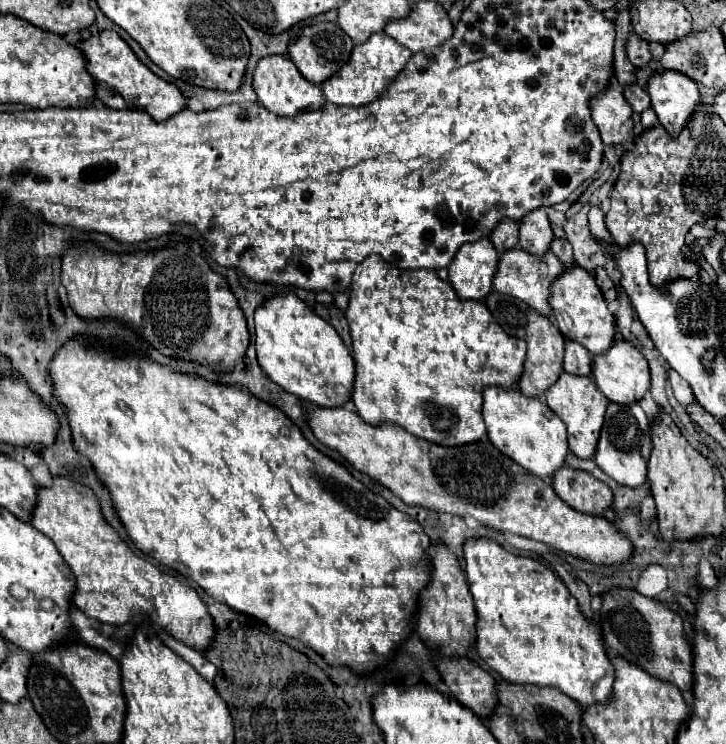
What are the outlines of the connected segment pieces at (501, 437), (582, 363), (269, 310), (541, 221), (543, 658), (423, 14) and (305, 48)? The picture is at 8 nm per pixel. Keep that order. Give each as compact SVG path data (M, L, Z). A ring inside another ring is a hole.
M489 387L485 389L483 419L491 443L525 471L537 477L553 477L565 465L565 455L569 453L565 423L541 399L527 399L519 389Z
M567 341L565 345L565 371L571 375L591 375L591 365L593 365L593 357L589 355L589 351L585 351L585 347L581 347L579 343Z
M293 293L277 295L255 311L255 347L261 369L287 393L319 407L341 407L351 401L355 379L353 357L337 331Z
M545 209L531 211L529 215L525 215L525 219L521 219L519 245L527 253L541 257L541 255L549 253L551 241L553 241L553 231L551 231L551 223L547 219Z
M491 539L465 541L463 567L479 615L477 651L483 661L491 657L491 663L487 665L493 671L497 671L509 683L555 687L585 707L593 705L593 701L601 705L611 703L615 669L605 651L601 623L591 621L581 613L577 601L571 597L571 593L557 575L537 575L539 567L543 567L539 561L513 555Z
M419 1L415 9L401 21L385 27L385 33L413 53L441 47L453 35L447 11L437 1Z
M333 23L305 25L301 29L301 35L297 39L293 39L291 45L289 45L289 57L293 59L293 63L297 65L301 75L305 75L305 79L309 79L311 83L317 83L317 85L321 85L325 79L329 79L329 75L335 75L349 61L349 59L343 59L343 57L351 55L351 51L353 51L351 37L347 37Z

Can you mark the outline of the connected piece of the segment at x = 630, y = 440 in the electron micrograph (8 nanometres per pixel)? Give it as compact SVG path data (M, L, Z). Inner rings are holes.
M609 403L605 419L609 419L609 421L603 423L597 453L595 453L595 463L609 477L613 477L617 483L621 483L625 487L643 485L647 481L647 461L649 461L649 455L653 449L651 435L649 435L651 425L649 425L647 415L643 413L643 409L637 403L635 405Z

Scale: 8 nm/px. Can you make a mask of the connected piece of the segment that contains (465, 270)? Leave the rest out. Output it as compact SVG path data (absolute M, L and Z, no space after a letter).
M489 239L467 243L449 265L449 283L461 299L483 301L491 291L497 263L499 257Z

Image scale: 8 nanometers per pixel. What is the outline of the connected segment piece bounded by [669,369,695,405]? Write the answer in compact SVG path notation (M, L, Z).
M669 369L669 383L671 383L671 387L673 387L675 399L677 399L681 405L689 405L689 403L695 401L689 383L685 383L685 379L681 379L681 377L677 375L677 371L673 371L673 369Z

